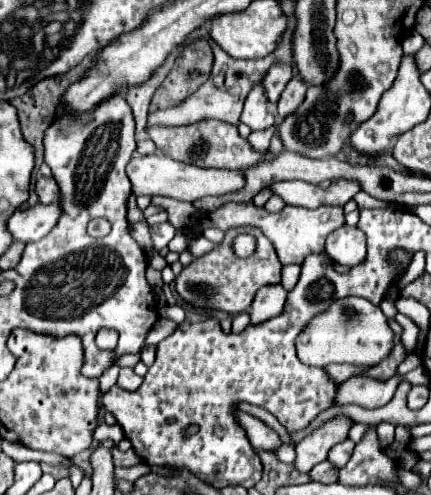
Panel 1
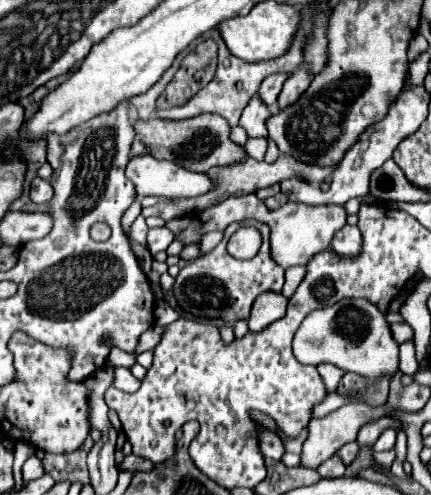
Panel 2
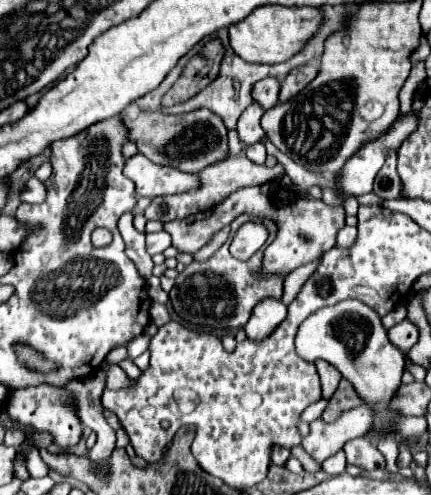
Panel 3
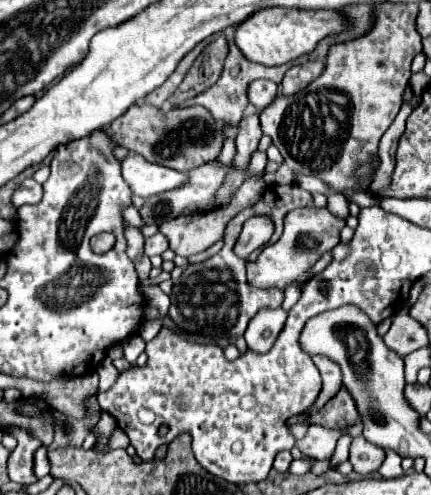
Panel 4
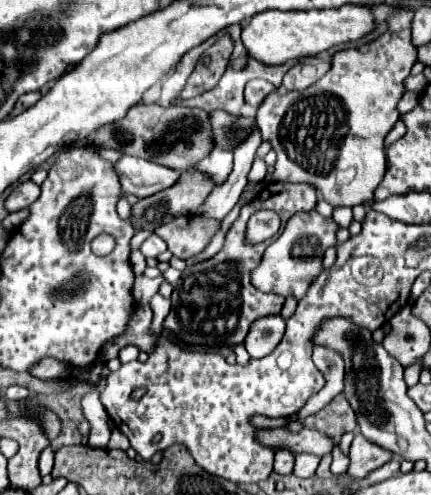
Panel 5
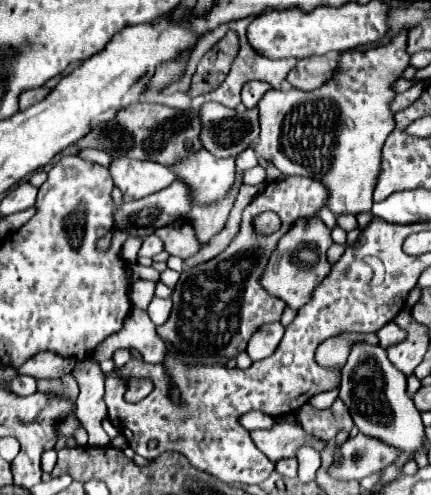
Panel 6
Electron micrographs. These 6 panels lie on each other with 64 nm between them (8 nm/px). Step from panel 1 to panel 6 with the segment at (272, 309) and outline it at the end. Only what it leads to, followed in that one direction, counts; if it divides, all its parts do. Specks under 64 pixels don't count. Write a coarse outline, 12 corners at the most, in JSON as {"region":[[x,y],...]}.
{"region":[[268,322],[248,340],[252,360],[270,356],[282,340],[284,326]]}

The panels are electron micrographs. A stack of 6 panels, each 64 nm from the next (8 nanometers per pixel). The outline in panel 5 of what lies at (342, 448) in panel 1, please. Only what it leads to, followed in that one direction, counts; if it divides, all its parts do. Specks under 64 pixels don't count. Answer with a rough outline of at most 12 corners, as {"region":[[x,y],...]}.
{"region":[[360,432],[350,446],[348,474],[364,478],[392,454],[364,440]]}

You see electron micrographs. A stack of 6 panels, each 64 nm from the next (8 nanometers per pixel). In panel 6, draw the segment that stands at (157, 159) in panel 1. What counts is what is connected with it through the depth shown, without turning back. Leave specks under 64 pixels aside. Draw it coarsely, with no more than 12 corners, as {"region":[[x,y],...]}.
{"region":[[116,158],[108,170],[122,194],[144,198],[176,174],[150,160]]}

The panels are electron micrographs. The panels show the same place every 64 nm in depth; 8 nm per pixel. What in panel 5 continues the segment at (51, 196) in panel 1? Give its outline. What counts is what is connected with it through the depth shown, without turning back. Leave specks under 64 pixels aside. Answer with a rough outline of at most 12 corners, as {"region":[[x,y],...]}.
{"region":[[32,180],[18,184],[6,198],[8,212],[36,202],[40,186]]}

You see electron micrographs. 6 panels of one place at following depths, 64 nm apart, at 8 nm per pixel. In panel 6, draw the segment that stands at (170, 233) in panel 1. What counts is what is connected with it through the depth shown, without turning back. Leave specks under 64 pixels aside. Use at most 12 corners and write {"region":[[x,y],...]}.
{"region":[[156,234],[144,238],[138,256],[156,256],[164,250]]}

